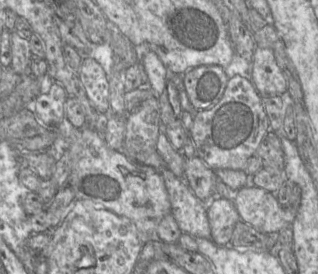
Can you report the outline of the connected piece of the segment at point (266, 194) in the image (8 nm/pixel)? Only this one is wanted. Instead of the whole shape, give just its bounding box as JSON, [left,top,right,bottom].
[233,185,297,233]

